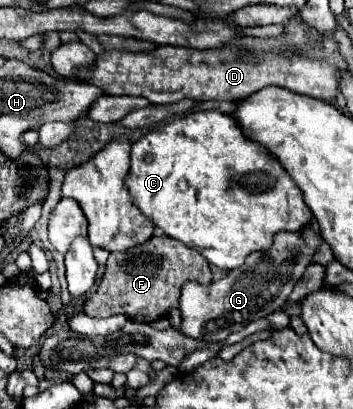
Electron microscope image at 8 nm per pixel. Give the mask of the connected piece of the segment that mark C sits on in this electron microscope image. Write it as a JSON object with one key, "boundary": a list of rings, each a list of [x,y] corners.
{"boundary":[[[216,109],[188,113],[134,141],[132,167],[126,185],[138,209],[146,213],[156,227],[182,241],[190,249],[202,253],[212,265],[226,271],[242,265],[252,251],[264,253],[270,249],[276,233],[302,233],[302,229],[314,217],[302,199],[302,191],[284,171],[280,161],[272,157],[260,143],[244,137],[234,115],[220,113]]]}

